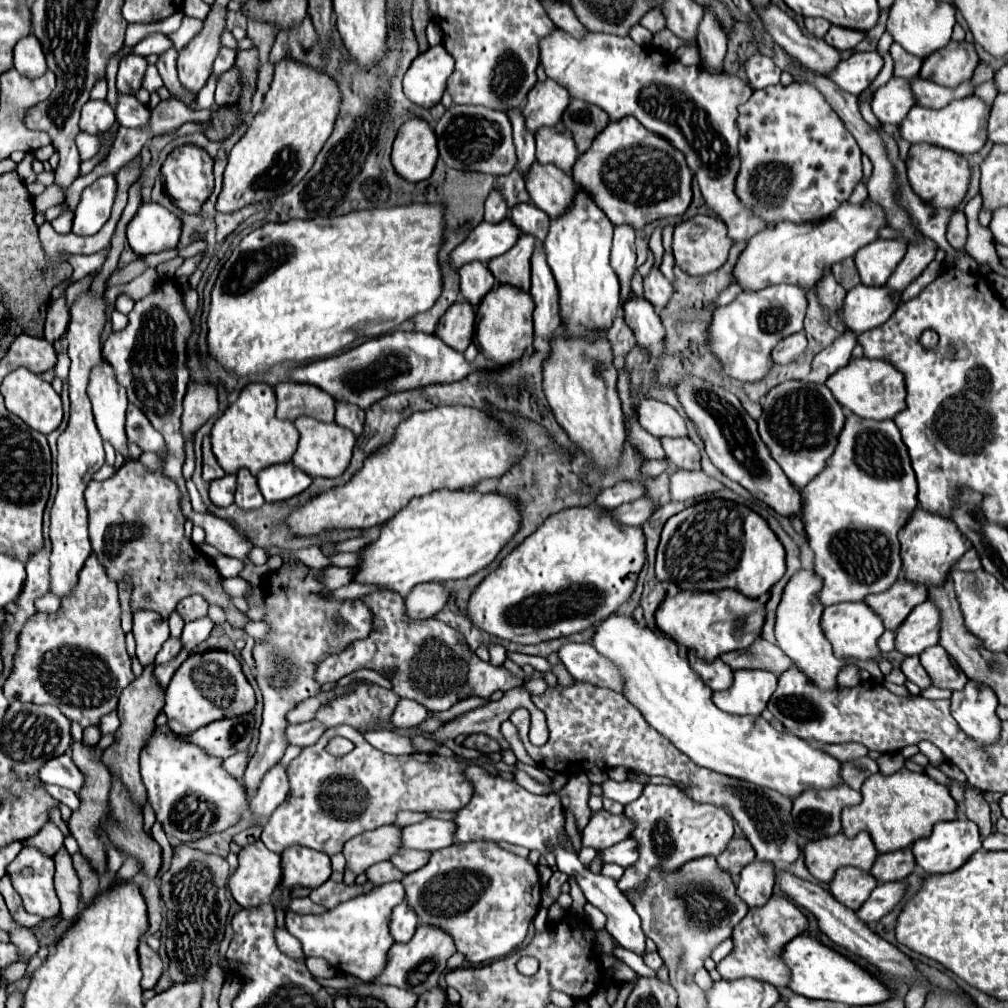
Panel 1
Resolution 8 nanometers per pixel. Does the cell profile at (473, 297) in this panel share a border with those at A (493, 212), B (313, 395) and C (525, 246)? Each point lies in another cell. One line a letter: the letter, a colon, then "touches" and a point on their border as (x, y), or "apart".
A: apart
B: apart
C: touches (490, 271)

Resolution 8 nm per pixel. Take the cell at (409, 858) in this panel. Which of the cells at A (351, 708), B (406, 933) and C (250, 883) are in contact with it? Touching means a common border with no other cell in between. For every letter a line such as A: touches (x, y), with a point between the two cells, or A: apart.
A: apart
B: apart
C: apart

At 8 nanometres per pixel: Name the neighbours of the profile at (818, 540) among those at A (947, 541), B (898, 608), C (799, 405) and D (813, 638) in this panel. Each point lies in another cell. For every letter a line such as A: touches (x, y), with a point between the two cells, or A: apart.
A: touches (899, 540)
B: touches (884, 589)
C: touches (830, 455)
D: touches (821, 586)

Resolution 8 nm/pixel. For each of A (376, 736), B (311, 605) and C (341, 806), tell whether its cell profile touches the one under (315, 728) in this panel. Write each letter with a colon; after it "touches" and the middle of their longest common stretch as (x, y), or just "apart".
A: apart
B: touches (285, 735)
C: touches (315, 742)

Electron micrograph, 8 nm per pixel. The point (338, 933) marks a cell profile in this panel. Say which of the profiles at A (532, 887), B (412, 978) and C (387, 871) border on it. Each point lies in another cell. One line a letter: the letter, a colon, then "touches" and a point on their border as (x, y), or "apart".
A: touches (404, 889)
B: touches (385, 963)
C: touches (387, 882)

